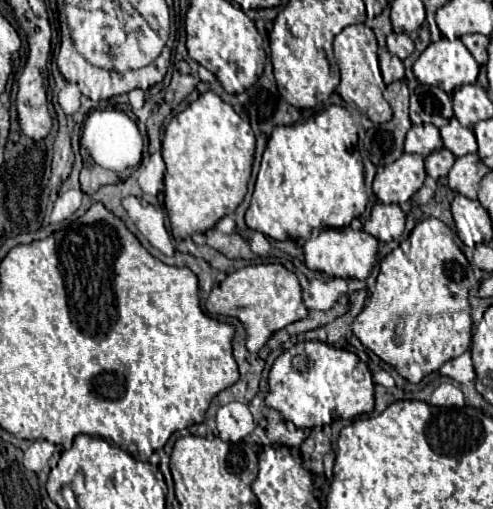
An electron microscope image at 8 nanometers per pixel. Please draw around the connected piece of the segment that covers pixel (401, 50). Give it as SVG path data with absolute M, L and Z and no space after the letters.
M391 32L387 36L387 48L389 48L391 54L395 54L401 60L405 60L415 50L413 40L409 38L409 34L395 34L395 32Z

